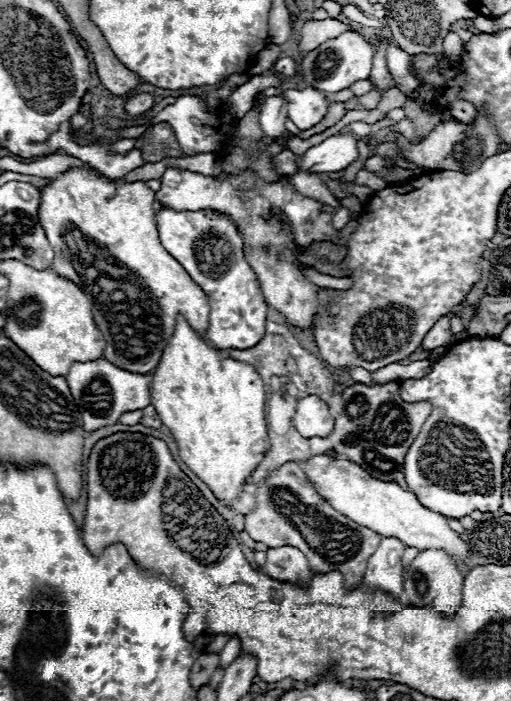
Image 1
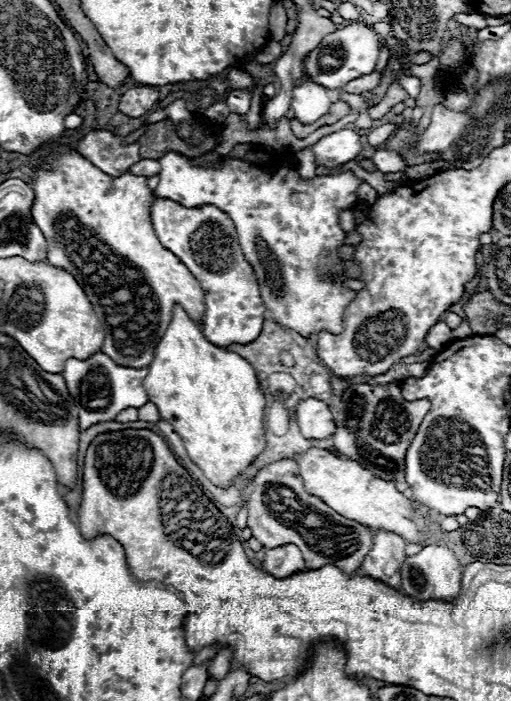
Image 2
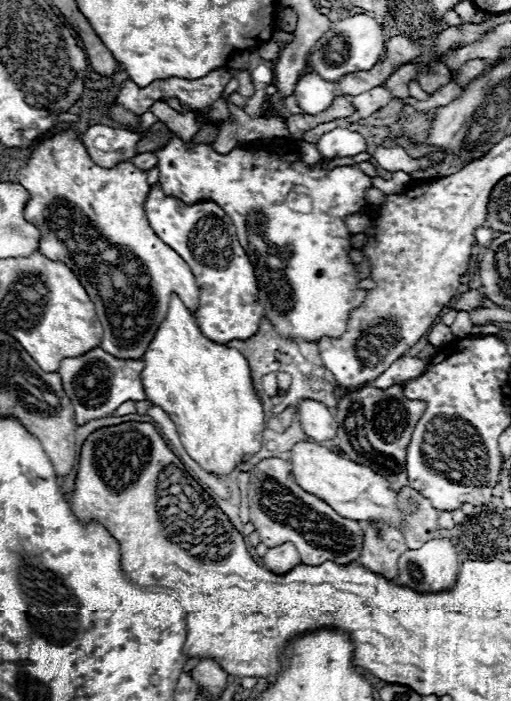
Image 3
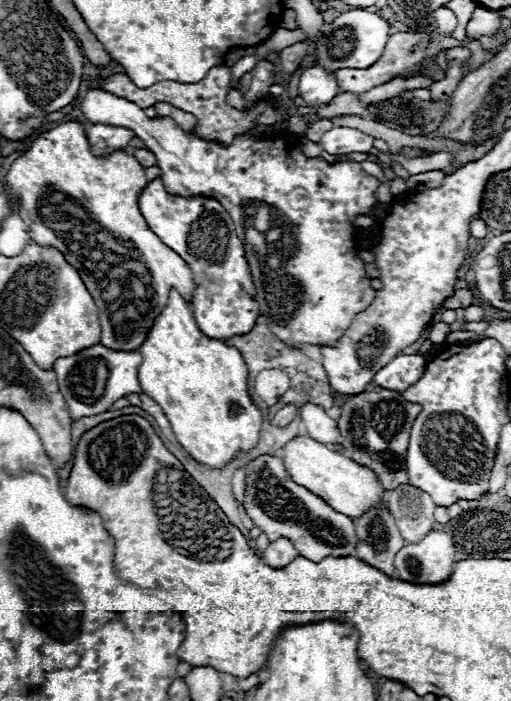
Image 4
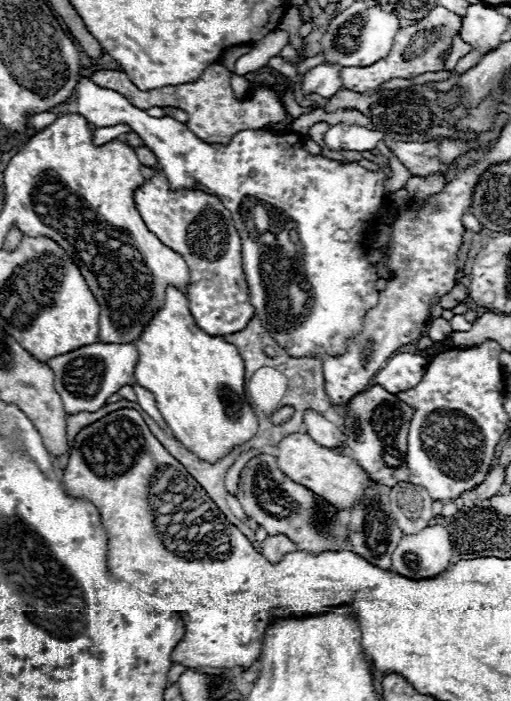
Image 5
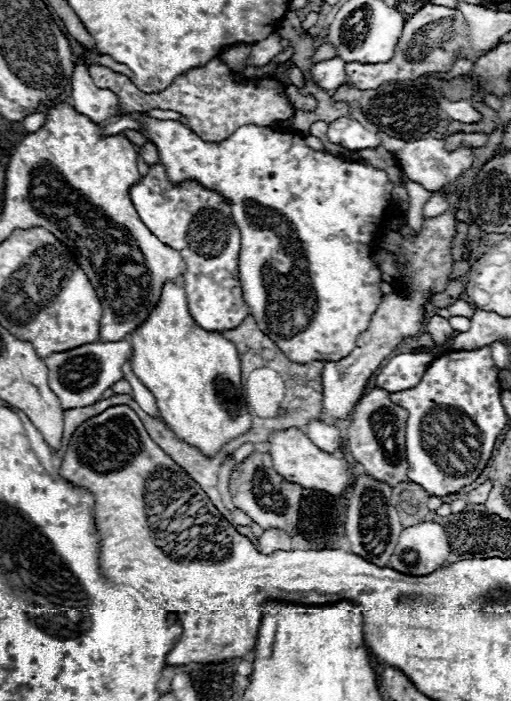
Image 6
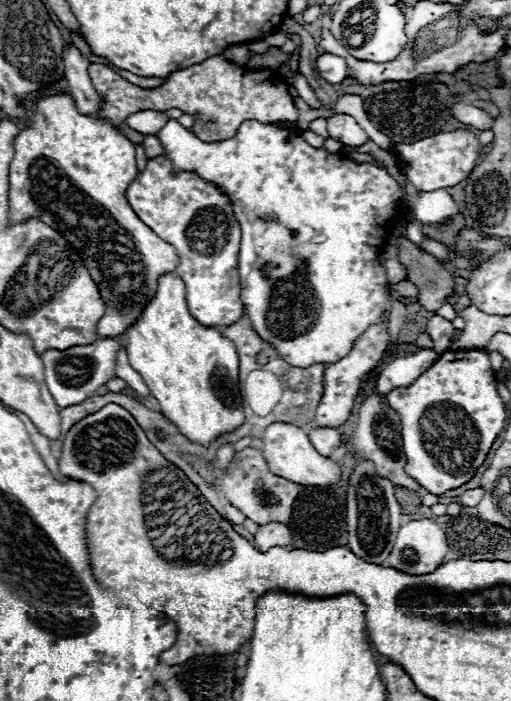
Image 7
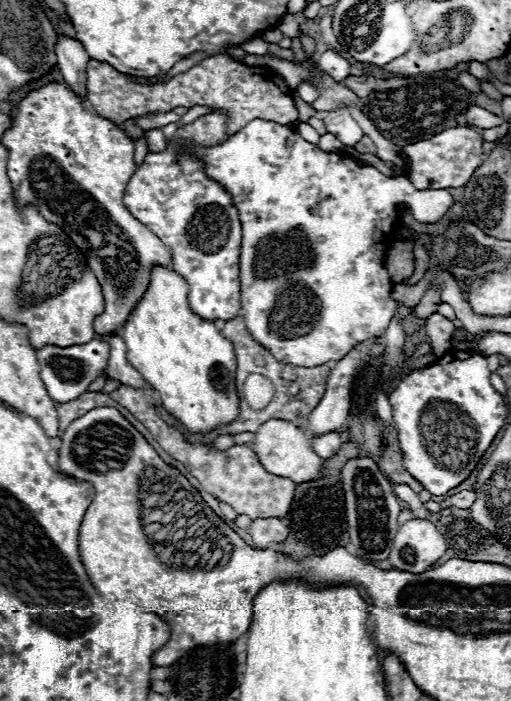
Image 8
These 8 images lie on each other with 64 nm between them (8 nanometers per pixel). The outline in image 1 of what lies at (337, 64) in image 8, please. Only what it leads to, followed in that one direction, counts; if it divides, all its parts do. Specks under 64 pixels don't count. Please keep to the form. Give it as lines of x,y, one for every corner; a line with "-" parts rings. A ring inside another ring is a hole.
310,86
304,90
284,90
280,92
284,96
288,108
286,114
300,130
312,128
316,122
320,122
328,110
328,102
324,94
318,90
312,90

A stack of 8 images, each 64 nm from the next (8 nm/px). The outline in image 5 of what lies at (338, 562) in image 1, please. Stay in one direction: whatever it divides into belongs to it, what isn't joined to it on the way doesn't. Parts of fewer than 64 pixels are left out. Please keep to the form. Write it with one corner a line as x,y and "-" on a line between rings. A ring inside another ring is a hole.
258,454
254,456
240,474
240,492
236,498
240,500
244,512
256,520
270,536
284,534
292,538
292,542
298,544
300,550
310,554
322,554
322,552
340,552
350,546
350,534
348,526
342,524
340,518
324,518
320,512
320,502
316,496
292,482
280,468
274,456
270,454

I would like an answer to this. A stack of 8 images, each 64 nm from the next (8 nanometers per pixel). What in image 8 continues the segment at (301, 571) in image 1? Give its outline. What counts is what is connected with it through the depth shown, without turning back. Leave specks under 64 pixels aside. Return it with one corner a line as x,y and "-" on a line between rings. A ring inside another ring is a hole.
264,518
254,520
250,526
250,536
254,540
254,546
264,550
268,544
280,544
288,538
288,526
280,518

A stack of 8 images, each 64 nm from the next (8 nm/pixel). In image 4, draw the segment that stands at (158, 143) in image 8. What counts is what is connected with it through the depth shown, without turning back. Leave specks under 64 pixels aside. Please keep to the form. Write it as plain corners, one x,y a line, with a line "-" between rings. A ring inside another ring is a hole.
130,150
130,154
140,162
140,166
148,168
148,166
156,166
156,156
150,150

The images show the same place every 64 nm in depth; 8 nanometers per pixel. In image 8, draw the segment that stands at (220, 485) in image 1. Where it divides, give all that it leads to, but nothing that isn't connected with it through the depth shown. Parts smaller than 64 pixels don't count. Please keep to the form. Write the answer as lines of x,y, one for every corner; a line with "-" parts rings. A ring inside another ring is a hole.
152,268
150,288
138,302
128,322
120,328
120,336
128,348
128,362
142,374
150,388
158,394
162,408
168,410
192,434
208,434
222,424
230,424
240,416
240,398
236,392
236,354
228,338
224,338
212,322
198,318
188,306
186,280
168,268

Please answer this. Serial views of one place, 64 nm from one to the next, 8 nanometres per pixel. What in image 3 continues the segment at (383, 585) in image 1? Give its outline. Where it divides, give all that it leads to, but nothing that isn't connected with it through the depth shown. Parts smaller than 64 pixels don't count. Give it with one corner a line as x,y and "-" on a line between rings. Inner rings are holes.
364,524
364,550
358,564
390,582
398,578
398,558
406,552
406,542
400,530
378,524

